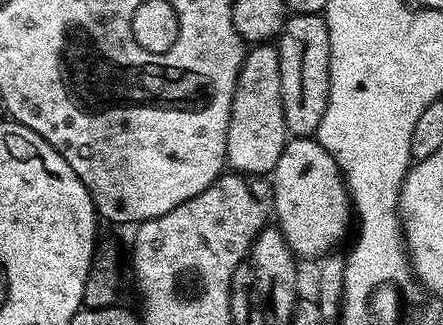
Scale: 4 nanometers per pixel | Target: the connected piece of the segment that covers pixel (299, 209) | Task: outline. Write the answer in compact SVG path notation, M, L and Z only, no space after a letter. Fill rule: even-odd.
M295 137L294 139L288 140L287 146L281 151L281 159L277 159L275 168L273 170L273 178L275 177L275 205L273 201L273 213L279 216L279 221L277 221L278 228L283 231L283 238L286 239L288 245L291 246L292 250L300 258L303 257L314 257L314 259L319 259L323 257L324 254L332 252L336 248L335 245L343 236L347 233L347 224L353 221L353 202L347 192L347 182L343 180L342 172L339 165L333 159L333 155L329 155L329 151L325 151L325 147L321 147L318 141L312 139L311 137Z

